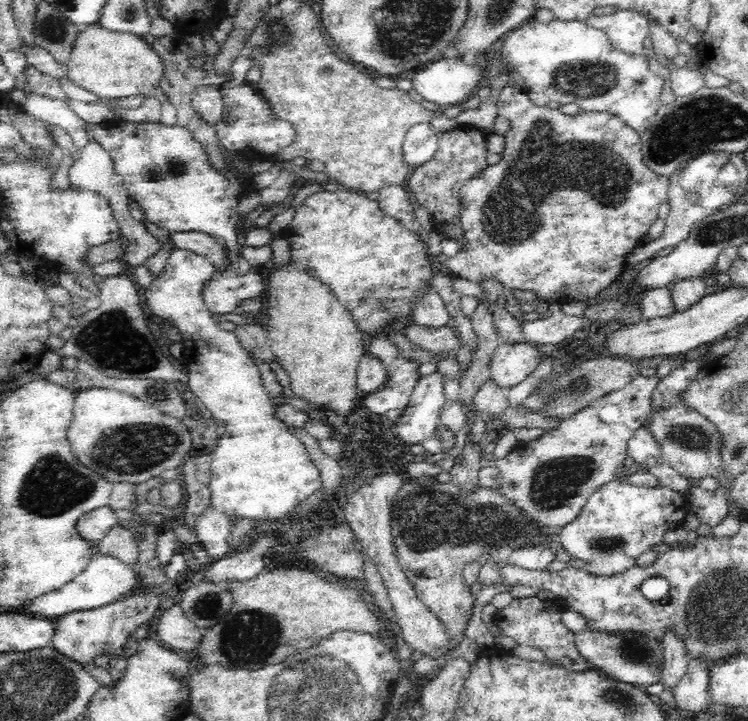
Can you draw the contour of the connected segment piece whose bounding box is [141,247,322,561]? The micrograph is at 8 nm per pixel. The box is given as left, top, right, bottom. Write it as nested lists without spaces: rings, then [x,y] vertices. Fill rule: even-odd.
[[[173,247],[170,251],[170,255],[168,256],[168,260],[166,262],[166,266],[164,266],[164,270],[162,270],[162,274],[159,276],[155,276],[152,279],[152,282],[145,288],[141,289],[141,296],[143,302],[143,306],[145,310],[149,314],[150,318],[152,317],[160,317],[162,319],[170,320],[174,326],[178,327],[180,331],[180,335],[182,335],[181,344],[184,346],[182,359],[184,360],[184,364],[187,366],[189,374],[189,388],[195,394],[201,402],[204,403],[204,406],[213,414],[213,418],[216,420],[220,420],[224,422],[225,430],[224,436],[218,440],[218,446],[216,446],[216,450],[211,453],[212,462],[211,462],[211,479],[208,483],[209,490],[209,503],[205,506],[205,509],[196,516],[194,532],[195,537],[197,538],[197,542],[206,550],[206,554],[210,554],[214,561],[221,559],[229,554],[230,548],[228,546],[228,536],[234,530],[234,526],[240,522],[240,520],[282,520],[284,516],[290,513],[295,507],[304,502],[314,491],[321,490],[321,477],[320,471],[314,465],[314,462],[309,457],[307,449],[304,444],[298,440],[286,427],[285,423],[282,420],[278,420],[275,418],[274,408],[276,404],[272,402],[272,396],[266,391],[263,386],[263,380],[261,378],[260,370],[255,364],[254,359],[246,352],[246,349],[242,349],[240,347],[240,340],[236,337],[234,332],[226,332],[226,330],[220,330],[218,327],[217,316],[215,316],[210,310],[208,306],[205,304],[203,300],[203,292],[204,286],[206,286],[206,282],[210,280],[214,276],[214,265],[207,259],[199,255],[198,253],[192,252],[192,250],[186,250],[184,248],[176,248]]]

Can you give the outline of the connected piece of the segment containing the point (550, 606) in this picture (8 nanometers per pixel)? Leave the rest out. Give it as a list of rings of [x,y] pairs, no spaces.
[[[536,595],[513,599],[508,606],[497,612],[497,625],[504,636],[510,636],[520,646],[539,648],[545,658],[558,661],[564,668],[586,671],[588,660],[576,648],[575,634],[562,624],[562,606],[555,599],[540,600]]]

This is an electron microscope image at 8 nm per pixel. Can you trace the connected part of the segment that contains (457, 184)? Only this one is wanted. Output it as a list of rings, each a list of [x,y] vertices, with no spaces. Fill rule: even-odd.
[[[464,123],[446,132],[438,132],[437,151],[434,156],[426,164],[418,166],[407,179],[406,189],[415,205],[428,210],[432,219],[432,229],[445,238],[458,242],[460,249],[468,244],[460,216],[460,208],[462,208],[460,192],[466,182],[471,181],[476,174],[484,172],[490,166],[487,135],[483,130]]]

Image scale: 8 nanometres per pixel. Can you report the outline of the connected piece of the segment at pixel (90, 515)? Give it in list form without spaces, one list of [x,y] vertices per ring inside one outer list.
[[[108,505],[96,508],[76,519],[75,529],[78,534],[91,544],[104,538],[104,535],[116,523],[121,523],[115,516],[114,509]]]

